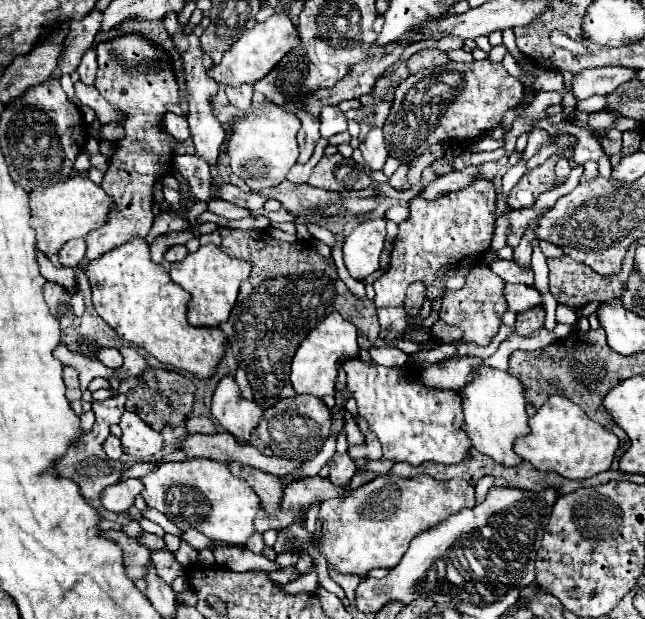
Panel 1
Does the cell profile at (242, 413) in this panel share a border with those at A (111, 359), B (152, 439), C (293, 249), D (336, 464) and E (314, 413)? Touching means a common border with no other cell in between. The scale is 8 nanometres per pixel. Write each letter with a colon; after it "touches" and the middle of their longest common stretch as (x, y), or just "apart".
A: apart
B: apart
C: touches (258, 404)
D: apart
E: touches (260, 420)

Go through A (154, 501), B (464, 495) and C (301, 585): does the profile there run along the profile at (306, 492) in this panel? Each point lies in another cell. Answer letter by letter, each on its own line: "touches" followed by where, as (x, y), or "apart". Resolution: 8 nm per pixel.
A: touches (254, 521)
B: touches (350, 491)
C: apart

